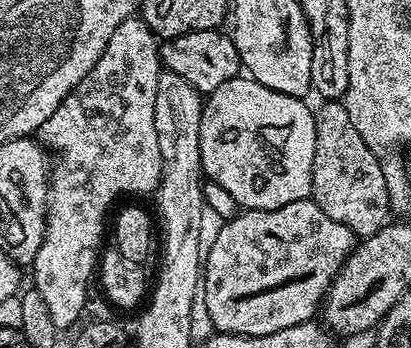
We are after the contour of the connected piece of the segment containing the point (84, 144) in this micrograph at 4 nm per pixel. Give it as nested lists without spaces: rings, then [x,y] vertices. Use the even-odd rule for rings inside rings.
[[[136,16],[122,20],[122,24],[114,28],[114,36],[110,36],[106,52],[102,52],[98,64],[94,64],[88,75],[65,96],[62,104],[58,104],[54,116],[40,126],[38,138],[54,155],[54,169],[48,175],[48,212],[44,216],[44,235],[38,252],[32,257],[30,273],[31,285],[42,296],[57,331],[64,332],[84,310],[88,281],[91,278],[93,281],[102,253],[100,241],[104,238],[104,217],[108,214],[108,205],[119,194],[151,195],[160,186],[164,161],[158,148],[158,132],[154,128],[154,100],[161,72],[160,46],[152,29]]]

